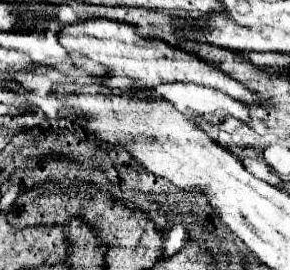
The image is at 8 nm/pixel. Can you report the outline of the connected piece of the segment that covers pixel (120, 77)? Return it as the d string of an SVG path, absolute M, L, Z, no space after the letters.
M92 18L78 20L72 26L66 26L58 32L58 42L72 54L92 58L108 68L104 82L112 88L132 90L132 88L154 88L162 82L194 82L220 90L234 100L244 104L260 102L260 94L234 80L230 74L224 74L214 62L204 62L196 52L188 52L180 46L172 46L160 38L144 38L138 34L138 26L128 22L118 22L110 18Z

